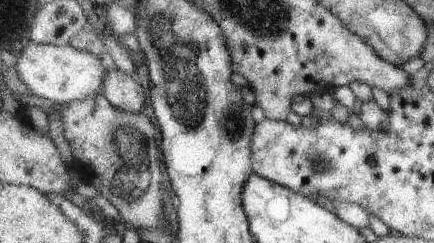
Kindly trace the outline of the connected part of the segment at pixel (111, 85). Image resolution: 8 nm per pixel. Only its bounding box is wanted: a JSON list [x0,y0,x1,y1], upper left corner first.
[103,63,145,113]

